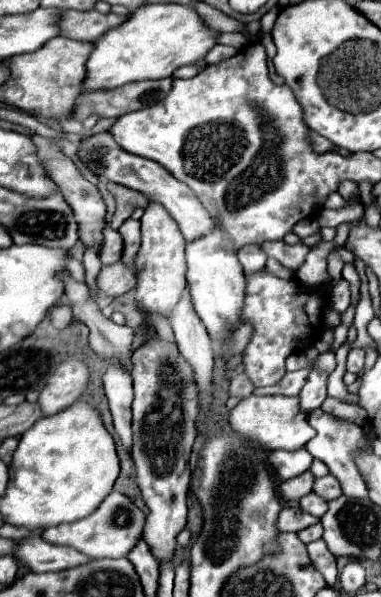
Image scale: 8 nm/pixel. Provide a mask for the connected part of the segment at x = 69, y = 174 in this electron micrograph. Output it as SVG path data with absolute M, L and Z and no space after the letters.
M33 136L33 142L39 148L39 156L47 162L47 174L55 180L55 184L59 186L61 194L65 196L67 204L73 208L75 220L79 224L79 240L83 242L85 248L95 248L97 254L103 248L103 230L105 230L105 216L107 216L107 204L101 196L101 192L97 190L95 184L91 184L89 180L85 180L79 170L75 168L75 164L55 146L53 140L41 138L41 136Z

